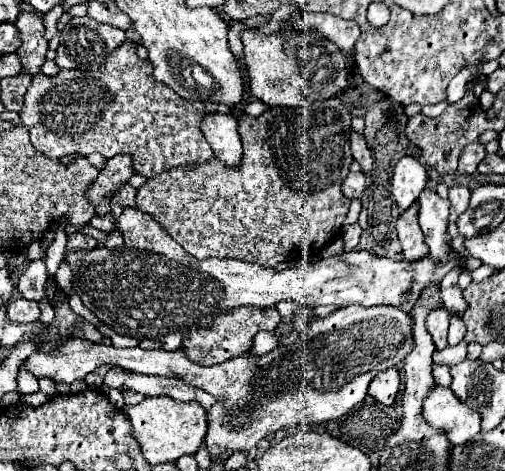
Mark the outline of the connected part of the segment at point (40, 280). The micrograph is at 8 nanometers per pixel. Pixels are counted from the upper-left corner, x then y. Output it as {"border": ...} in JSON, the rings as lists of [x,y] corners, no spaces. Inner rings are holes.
{"border":[[[35,260],[35,262],[29,262],[27,268],[23,270],[23,274],[19,276],[17,288],[23,294],[23,298],[39,302],[43,298],[43,294],[45,294],[47,278],[49,278],[49,274],[45,270],[45,262]]]}

